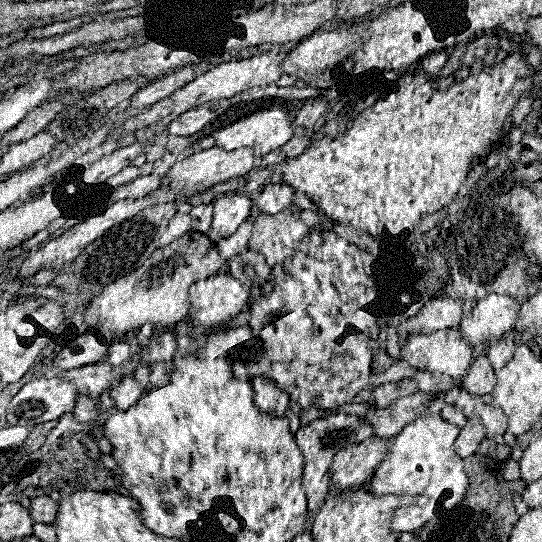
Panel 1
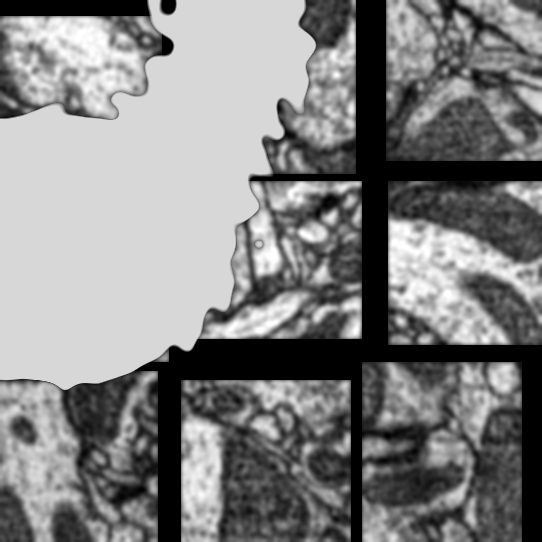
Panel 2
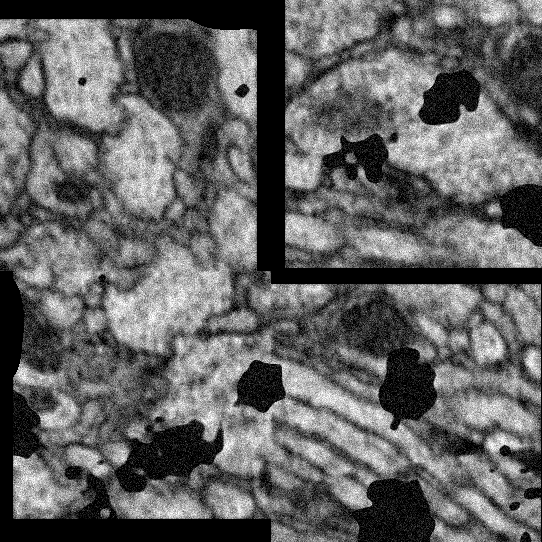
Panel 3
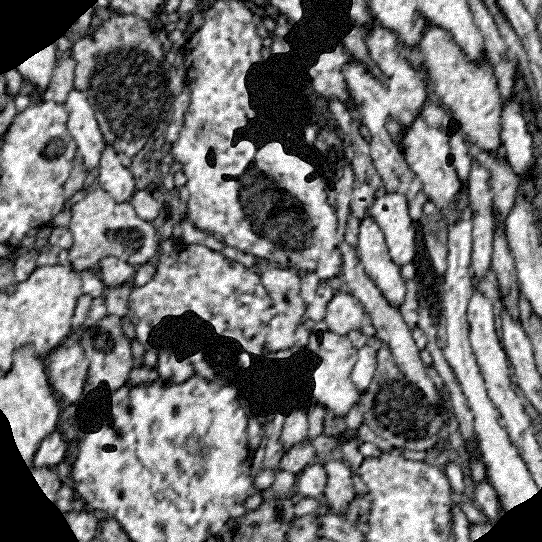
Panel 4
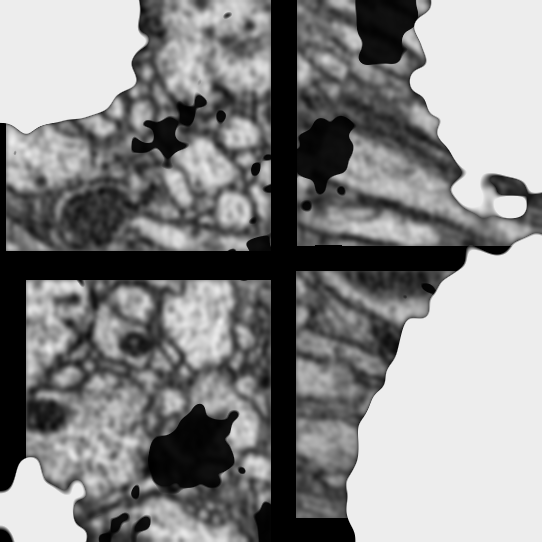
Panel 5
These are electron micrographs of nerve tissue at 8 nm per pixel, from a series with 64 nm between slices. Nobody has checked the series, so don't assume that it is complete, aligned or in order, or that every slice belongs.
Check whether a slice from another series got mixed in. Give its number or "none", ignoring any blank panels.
2

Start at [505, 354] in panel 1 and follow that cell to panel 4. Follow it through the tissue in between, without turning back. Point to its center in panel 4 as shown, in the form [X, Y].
[74, 181]

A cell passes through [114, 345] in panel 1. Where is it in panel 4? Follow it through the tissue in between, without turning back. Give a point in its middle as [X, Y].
[312, 483]

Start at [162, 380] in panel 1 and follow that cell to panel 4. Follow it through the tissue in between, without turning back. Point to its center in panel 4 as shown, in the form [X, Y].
[264, 478]

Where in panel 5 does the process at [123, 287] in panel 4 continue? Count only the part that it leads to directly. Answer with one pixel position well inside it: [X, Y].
[148, 381]

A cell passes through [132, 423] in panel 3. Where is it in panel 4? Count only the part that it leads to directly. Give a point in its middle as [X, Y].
[283, 482]

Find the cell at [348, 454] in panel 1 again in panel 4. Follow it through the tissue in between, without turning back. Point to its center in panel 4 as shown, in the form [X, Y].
[69, 365]

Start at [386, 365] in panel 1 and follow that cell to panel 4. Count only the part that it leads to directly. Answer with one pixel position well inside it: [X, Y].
[144, 272]

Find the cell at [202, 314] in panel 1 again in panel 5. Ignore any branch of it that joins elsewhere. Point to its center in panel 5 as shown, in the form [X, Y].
[240, 133]

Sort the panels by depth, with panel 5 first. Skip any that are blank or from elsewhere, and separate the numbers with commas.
5, 4, 3, 1

